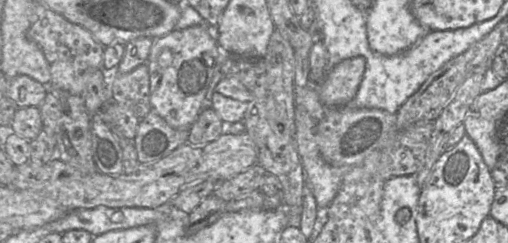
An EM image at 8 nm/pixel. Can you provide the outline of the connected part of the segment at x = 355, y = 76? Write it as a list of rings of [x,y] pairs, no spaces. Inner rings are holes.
[[[345,59],[332,68],[318,87],[321,102],[327,107],[343,107],[357,94],[365,71],[365,59]]]

